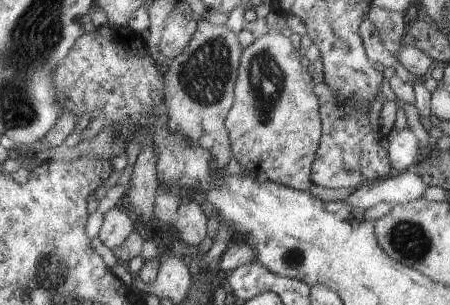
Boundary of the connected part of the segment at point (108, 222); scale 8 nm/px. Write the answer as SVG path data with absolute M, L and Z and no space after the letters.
M115 208L105 216L104 226L98 237L103 245L114 251L124 246L135 231L136 225L132 217L128 217L120 208Z

